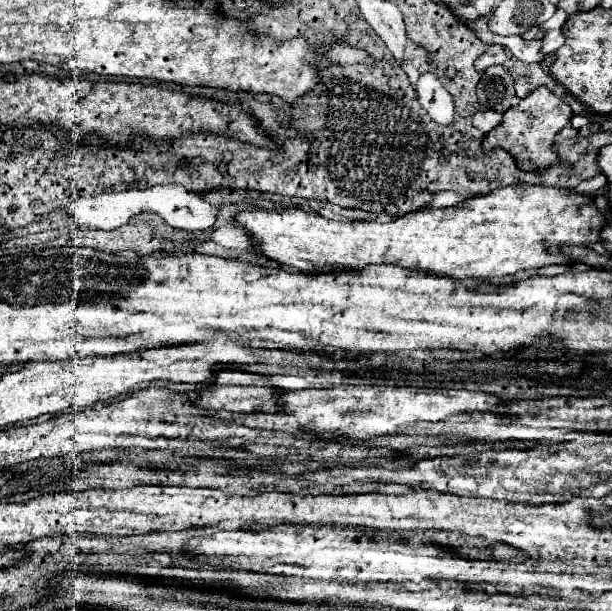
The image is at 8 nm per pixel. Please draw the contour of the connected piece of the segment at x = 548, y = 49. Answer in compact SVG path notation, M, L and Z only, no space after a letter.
M546 31L544 39L542 39L542 53L544 53L544 55L554 53L562 43L564 43L562 31Z

